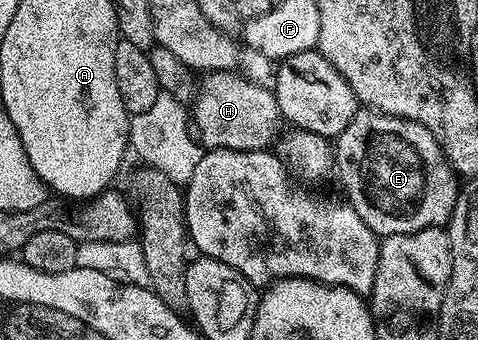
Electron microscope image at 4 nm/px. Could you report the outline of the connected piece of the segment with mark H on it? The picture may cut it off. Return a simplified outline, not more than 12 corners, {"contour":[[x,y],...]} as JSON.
{"contour":[[204,78],[193,130],[207,150],[265,150],[285,119],[274,89]]}

